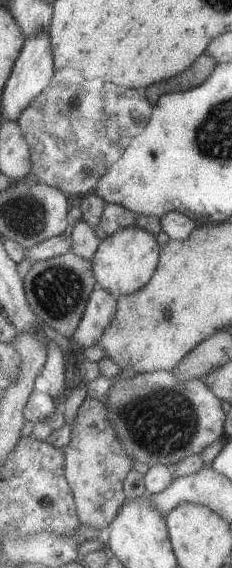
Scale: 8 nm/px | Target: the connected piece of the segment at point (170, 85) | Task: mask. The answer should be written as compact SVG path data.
M202 53L195 58L189 67L173 77L153 83L142 91L151 106L156 104L157 98L166 93L178 93L201 85L210 76L216 62L208 54Z

